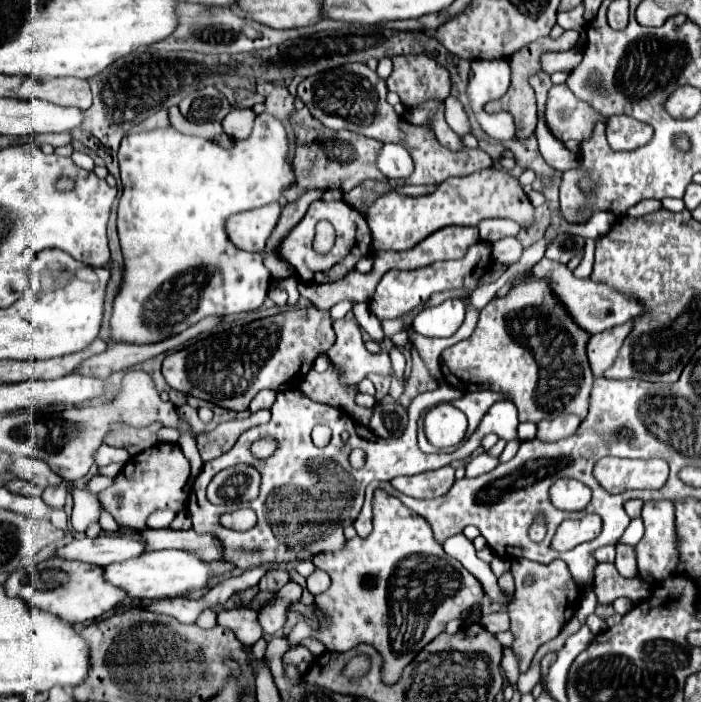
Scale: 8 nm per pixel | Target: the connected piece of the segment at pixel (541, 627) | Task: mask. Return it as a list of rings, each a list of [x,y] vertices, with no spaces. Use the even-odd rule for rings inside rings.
[[[515,559],[511,563],[511,571],[515,577],[515,601],[513,605],[509,605],[511,631],[515,635],[515,643],[511,645],[511,649],[521,657],[519,669],[521,673],[525,673],[537,649],[543,643],[555,639],[561,627],[575,613],[575,607],[579,601],[579,589],[571,579],[571,573],[565,561],[561,559],[555,559],[549,565],[535,563],[529,559]]]

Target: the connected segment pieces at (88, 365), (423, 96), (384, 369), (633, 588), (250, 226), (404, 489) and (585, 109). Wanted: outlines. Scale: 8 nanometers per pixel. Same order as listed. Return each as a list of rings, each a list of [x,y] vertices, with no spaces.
[[[205,317],[197,325],[191,325],[183,333],[177,333],[173,337],[167,337],[167,341],[149,343],[149,345],[133,345],[133,343],[111,343],[107,351],[101,355],[93,355],[87,361],[81,363],[77,373],[89,375],[89,377],[109,377],[111,373],[125,371],[127,367],[133,367],[137,363],[143,363],[159,353],[173,351],[175,347],[185,345],[191,337],[197,337],[203,331],[211,331],[223,323],[221,317]]]
[[[399,55],[393,57],[393,73],[387,77],[387,89],[401,97],[401,103],[409,109],[425,101],[445,101],[451,91],[451,73],[433,57]]]
[[[335,321],[333,329],[337,339],[327,355],[345,371],[343,381],[347,381],[347,385],[359,384],[369,373],[383,377],[393,375],[389,354],[369,353],[361,341],[361,327],[355,321]]]
[[[599,563],[595,567],[593,591],[599,605],[613,603],[617,597],[627,597],[633,603],[641,603],[651,595],[651,587],[647,583],[621,577],[613,563]]]
[[[271,203],[253,211],[243,211],[227,221],[229,239],[247,251],[263,251],[265,243],[281,217],[281,205]]]
[[[445,465],[435,471],[411,475],[411,477],[397,477],[391,481],[391,485],[409,497],[433,499],[433,497],[445,495],[451,489],[451,485],[455,483],[453,473],[455,473],[455,469]]]
[[[555,85],[547,97],[545,121],[557,139],[585,141],[593,133],[597,111],[593,111],[593,107],[589,107],[585,101],[577,99],[567,85]]]

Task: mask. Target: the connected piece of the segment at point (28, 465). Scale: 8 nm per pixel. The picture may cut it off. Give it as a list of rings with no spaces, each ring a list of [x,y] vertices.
[[[15,457],[7,469],[13,477],[19,479],[27,479],[35,485],[39,485],[41,489],[49,487],[49,485],[57,485],[61,481],[61,477],[57,477],[49,465],[41,459],[31,459],[31,457]]]

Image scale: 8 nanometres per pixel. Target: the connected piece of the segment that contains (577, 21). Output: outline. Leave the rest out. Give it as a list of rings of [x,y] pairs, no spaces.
[[[577,5],[571,11],[565,13],[557,13],[557,23],[563,29],[585,29],[585,19],[583,19],[583,7]]]

